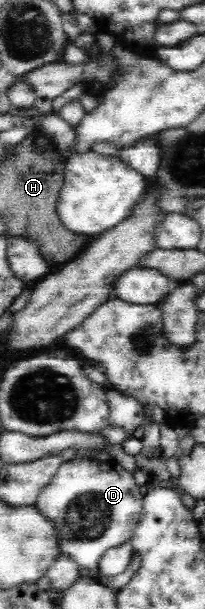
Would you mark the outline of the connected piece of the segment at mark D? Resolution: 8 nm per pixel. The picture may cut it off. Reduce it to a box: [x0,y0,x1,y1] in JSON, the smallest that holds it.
[34,457,144,592]

